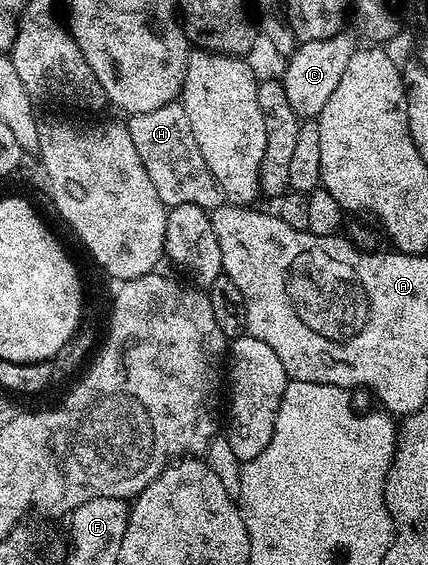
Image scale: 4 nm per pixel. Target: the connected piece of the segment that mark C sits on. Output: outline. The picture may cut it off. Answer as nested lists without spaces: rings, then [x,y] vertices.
[[[341,30],[330,38],[321,40],[306,40],[297,47],[296,51],[287,59],[282,75],[282,83],[286,90],[286,98],[290,98],[290,106],[295,109],[296,115],[303,119],[313,119],[319,114],[330,94],[338,86],[342,74],[346,70],[350,58],[358,51],[358,40],[348,30]]]

